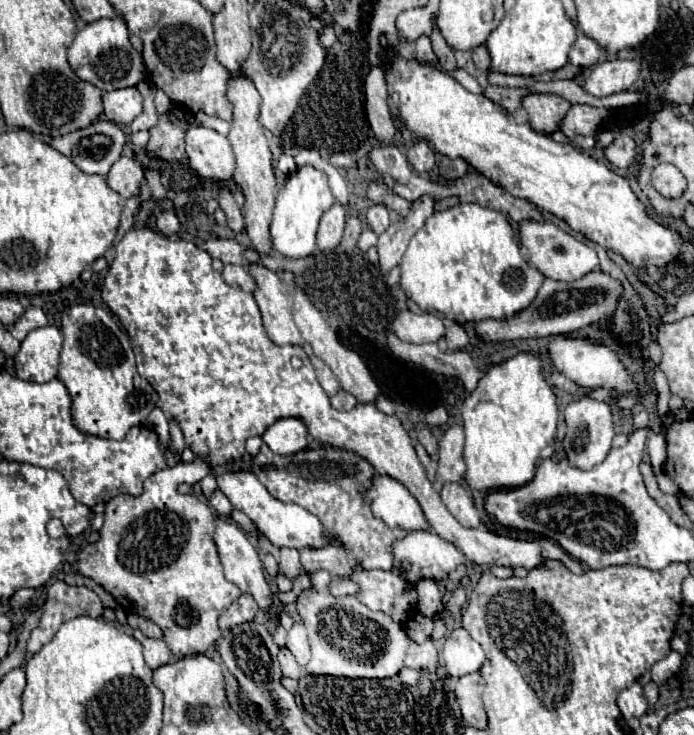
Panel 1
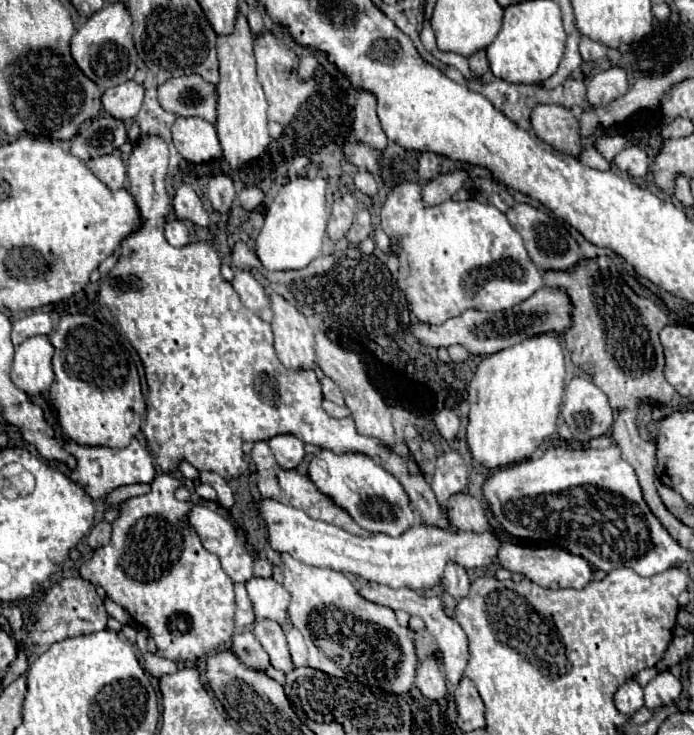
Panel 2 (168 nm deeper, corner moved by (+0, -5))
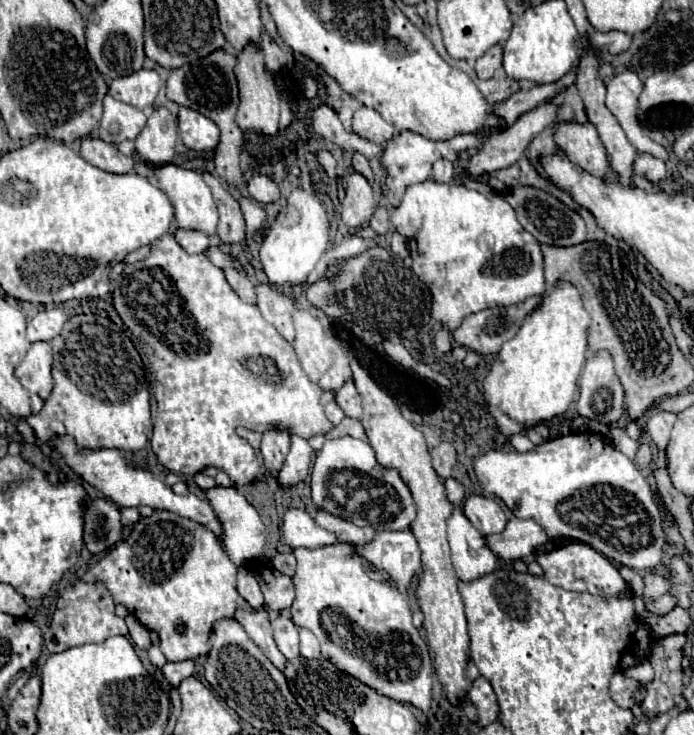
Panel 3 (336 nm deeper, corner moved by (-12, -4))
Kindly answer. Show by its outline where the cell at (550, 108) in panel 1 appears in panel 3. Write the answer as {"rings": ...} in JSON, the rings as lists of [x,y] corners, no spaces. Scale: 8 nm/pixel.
{"rings":[[[558,124],[554,134],[558,148],[566,154],[566,158],[578,164],[582,170],[596,178],[604,178],[608,174],[608,156],[606,148],[598,138],[596,128],[588,124]]]}

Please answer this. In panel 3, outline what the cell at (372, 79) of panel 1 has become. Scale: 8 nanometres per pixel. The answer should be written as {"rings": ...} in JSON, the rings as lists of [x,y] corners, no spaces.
{"rings":[[[362,106],[360,110],[354,112],[354,118],[352,118],[352,130],[374,142],[374,144],[386,144],[394,134],[396,134],[396,128],[392,124],[388,124],[376,110],[372,108],[366,108]]]}

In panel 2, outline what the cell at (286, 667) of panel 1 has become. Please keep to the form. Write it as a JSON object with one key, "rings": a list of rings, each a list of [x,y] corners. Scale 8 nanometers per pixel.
{"rings":[[[264,619],[264,621],[256,623],[254,625],[254,635],[260,641],[260,645],[268,651],[270,663],[272,663],[274,669],[280,669],[284,673],[290,673],[294,669],[290,653],[288,653],[284,631],[280,629],[280,625],[276,621]]]}

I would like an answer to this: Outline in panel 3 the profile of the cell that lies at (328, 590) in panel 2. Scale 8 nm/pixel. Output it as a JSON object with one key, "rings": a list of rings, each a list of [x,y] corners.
{"rings":[[[330,544],[324,548],[298,548],[294,586],[296,598],[290,614],[296,626],[316,634],[322,656],[338,670],[376,688],[382,696],[406,702],[422,712],[432,700],[432,660],[428,646],[412,624],[406,596],[392,580],[378,582],[364,572],[362,556],[350,544]]]}

